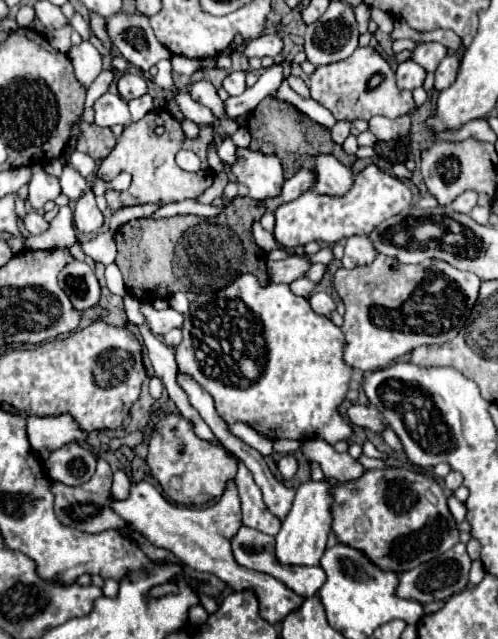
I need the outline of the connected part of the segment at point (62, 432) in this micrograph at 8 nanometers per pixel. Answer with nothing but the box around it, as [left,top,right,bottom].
[27,416,87,458]

